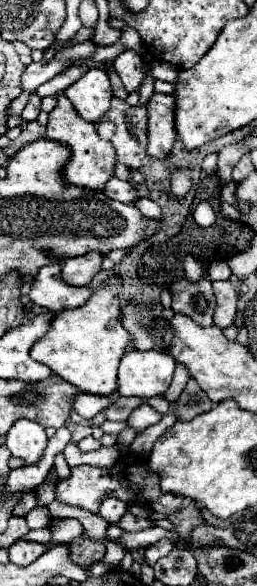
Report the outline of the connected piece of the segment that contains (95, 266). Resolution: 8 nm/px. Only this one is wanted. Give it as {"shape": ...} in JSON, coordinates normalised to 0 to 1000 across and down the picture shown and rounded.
{"shape":[[[354,428],[339,435],[292,439],[292,442],[261,442],[245,449],[237,459],[237,476],[284,490],[323,490],[346,486],[354,476],[385,466],[393,459],[393,432],[385,428]]]}

